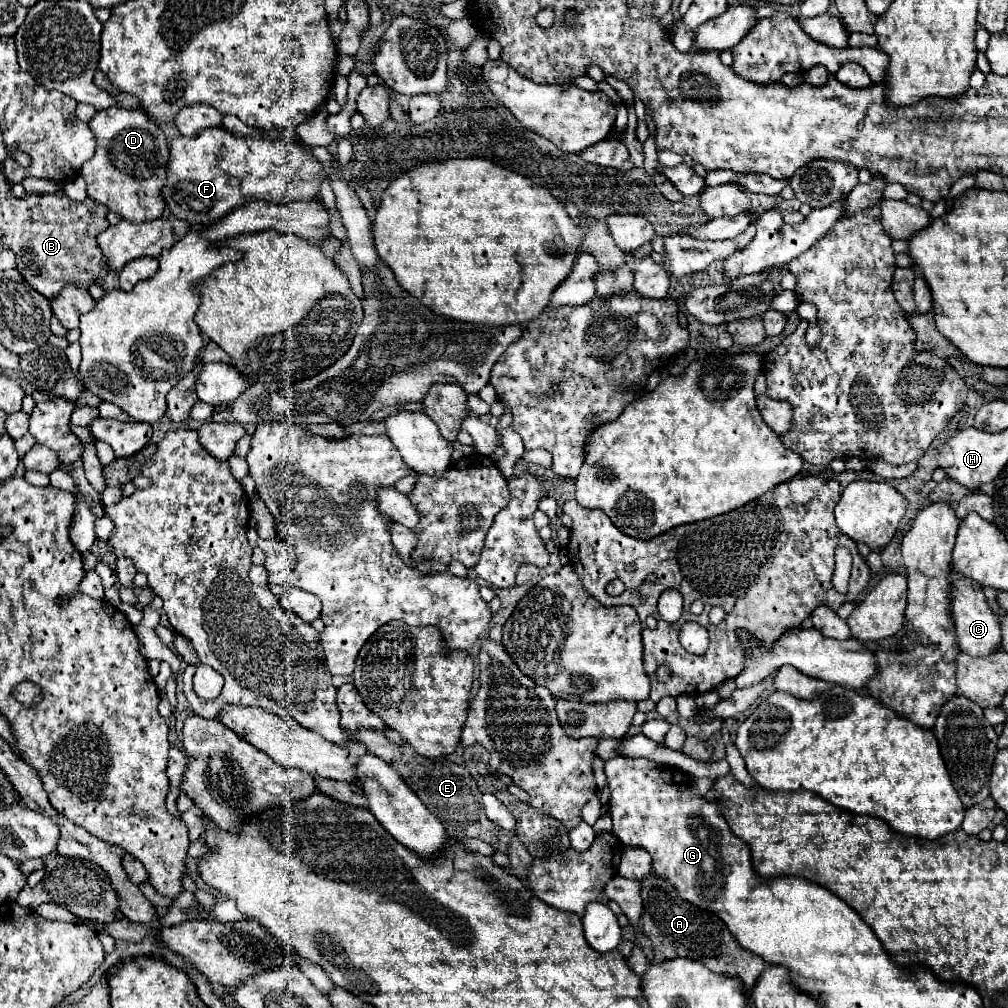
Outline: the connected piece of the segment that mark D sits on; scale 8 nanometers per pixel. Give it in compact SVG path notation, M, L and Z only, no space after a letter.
M122 107L98 111L90 121L90 129L96 135L96 153L80 169L88 185L88 197L104 203L126 221L138 223L162 217L164 201L160 199L160 187L164 187L170 159L162 129L142 111L128 111Z

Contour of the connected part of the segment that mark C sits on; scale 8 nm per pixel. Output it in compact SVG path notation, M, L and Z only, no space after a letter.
M958 579L952 583L952 619L960 651L972 657L986 657L1000 649L1000 617L988 605L982 585L974 579Z

